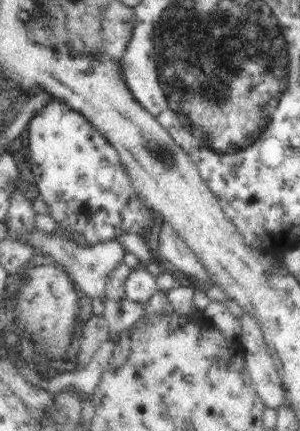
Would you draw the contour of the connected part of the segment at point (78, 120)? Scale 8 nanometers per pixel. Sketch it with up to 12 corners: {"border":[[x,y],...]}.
{"border":[[53,99],[29,125],[29,176],[48,218],[87,245],[158,216],[117,150]]}

